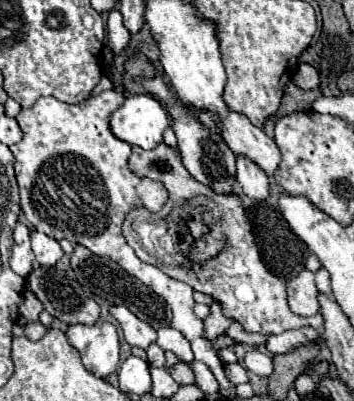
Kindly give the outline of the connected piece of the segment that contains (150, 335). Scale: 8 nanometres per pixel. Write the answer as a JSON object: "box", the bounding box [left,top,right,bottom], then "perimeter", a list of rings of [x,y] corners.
{"box":[111,305,157,349],"perimeter":[[[123,305],[111,307],[111,315],[119,321],[119,325],[123,329],[123,335],[125,335],[125,341],[131,347],[147,349],[151,343],[157,341],[157,331],[149,323],[137,319],[127,307],[123,307]]]}

